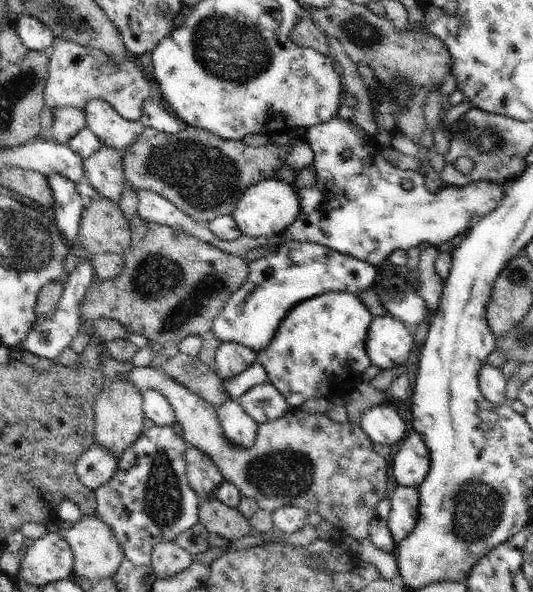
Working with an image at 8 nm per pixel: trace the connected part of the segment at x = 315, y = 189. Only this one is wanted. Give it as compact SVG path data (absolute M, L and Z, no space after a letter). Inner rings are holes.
M336 114L332 119L329 119L329 121L326 123L318 124L312 126L311 128L305 129L304 134L302 135L315 154L313 167L316 169L316 185L297 191L300 204L299 215L297 215L297 219L295 219L295 221L293 221L293 223L291 223L289 227L282 232L282 237L287 242L295 241L319 243L324 247L332 248L334 251L337 251L342 255L347 255L359 259L360 261L369 263L375 268L380 267L383 261L387 260L393 251L404 250L409 252L411 249L417 248L418 246L423 247L426 245L438 247L440 244L453 241L456 236L462 234L465 235L467 232L469 232L469 229L472 229L481 219L484 219L493 209L497 208L497 205L501 202L501 197L503 197L504 192L515 181L505 181L503 184L493 184L492 182L483 181L461 188L445 185L443 189L433 194L427 191L425 188L425 177L423 177L421 173L414 170L401 170L400 168L395 168L388 160L384 158L383 149L374 143L373 137L372 141L365 139L364 130L360 126L350 122L350 120L345 120L344 118L339 117L338 114ZM347 149L351 150L353 154L351 157L349 157L349 159L342 159L341 153Z

